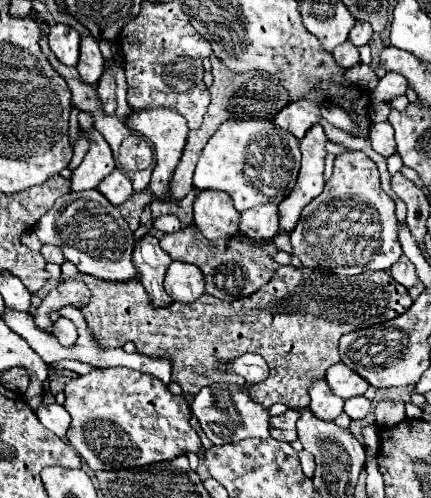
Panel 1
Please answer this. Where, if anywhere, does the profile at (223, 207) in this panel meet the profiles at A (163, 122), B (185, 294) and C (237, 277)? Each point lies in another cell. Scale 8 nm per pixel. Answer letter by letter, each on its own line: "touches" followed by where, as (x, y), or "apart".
A: apart
B: apart
C: touches (208, 238)

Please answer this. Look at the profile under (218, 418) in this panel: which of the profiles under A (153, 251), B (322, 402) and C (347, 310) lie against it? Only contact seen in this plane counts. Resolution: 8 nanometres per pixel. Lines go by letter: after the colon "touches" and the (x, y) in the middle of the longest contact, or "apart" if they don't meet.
A: apart
B: apart
C: touches (219, 382)

